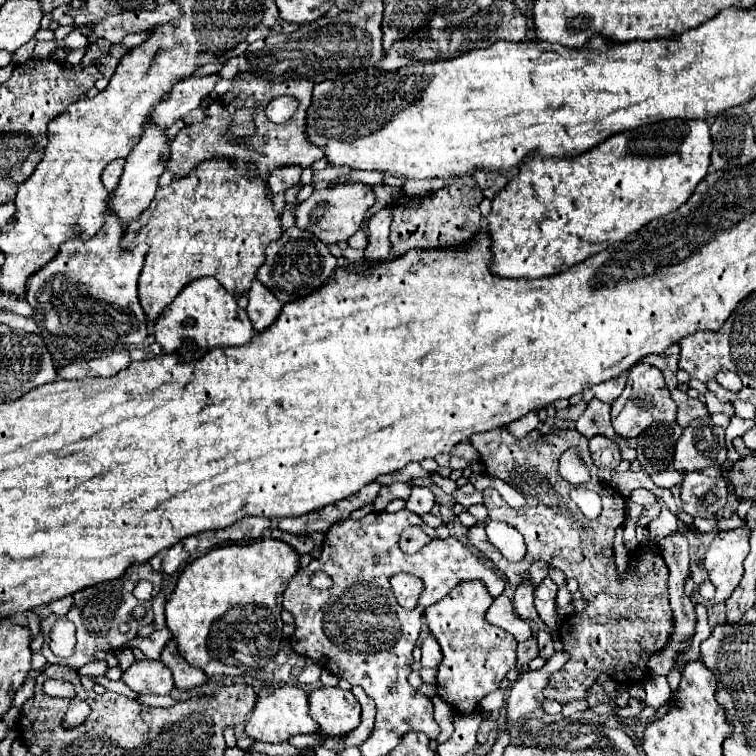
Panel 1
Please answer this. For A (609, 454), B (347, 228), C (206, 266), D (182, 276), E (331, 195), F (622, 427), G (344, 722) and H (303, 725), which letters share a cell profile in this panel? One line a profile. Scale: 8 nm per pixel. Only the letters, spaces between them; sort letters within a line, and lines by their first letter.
A
B E
C D
F
G
H

